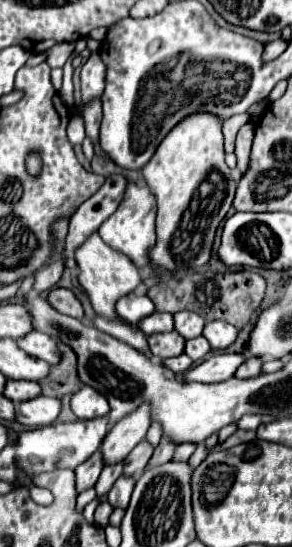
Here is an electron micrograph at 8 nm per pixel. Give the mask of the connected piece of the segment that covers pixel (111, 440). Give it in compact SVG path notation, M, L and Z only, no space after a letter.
M142 403L138 409L134 409L134 413L122 417L108 431L100 447L104 455L104 463L114 465L126 459L126 455L146 437L148 427L150 427L150 403Z

